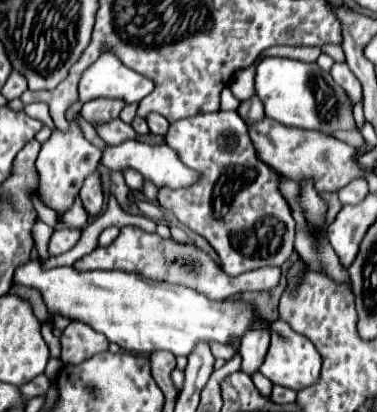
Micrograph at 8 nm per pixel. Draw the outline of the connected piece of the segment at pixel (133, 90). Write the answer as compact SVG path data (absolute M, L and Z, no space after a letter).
M105 52L101 58L85 70L79 82L79 98L125 98L127 102L143 100L153 82L133 70L129 70L115 54Z

